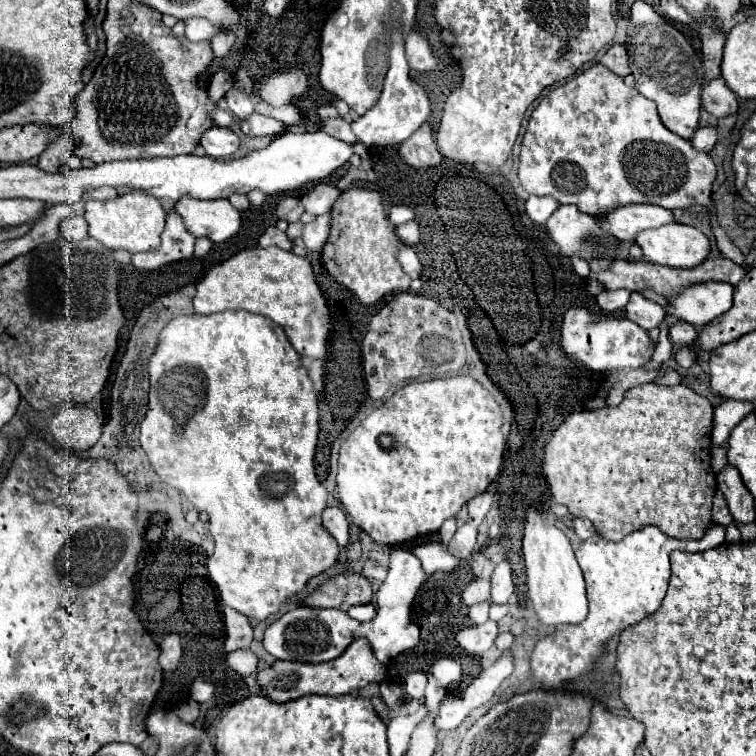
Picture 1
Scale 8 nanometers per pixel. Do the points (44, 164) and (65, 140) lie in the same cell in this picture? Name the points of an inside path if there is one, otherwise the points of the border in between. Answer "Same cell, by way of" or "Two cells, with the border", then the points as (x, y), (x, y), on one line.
Same cell, by way of (44, 159)

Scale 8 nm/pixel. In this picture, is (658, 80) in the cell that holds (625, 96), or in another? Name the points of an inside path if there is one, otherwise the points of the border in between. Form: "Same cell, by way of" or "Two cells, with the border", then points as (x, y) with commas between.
Two cells, with the border (635, 87), (643, 97), (655, 101), (659, 119), (669, 131), (672, 131), (679, 137), (683, 137), (683, 139), (691, 140)

